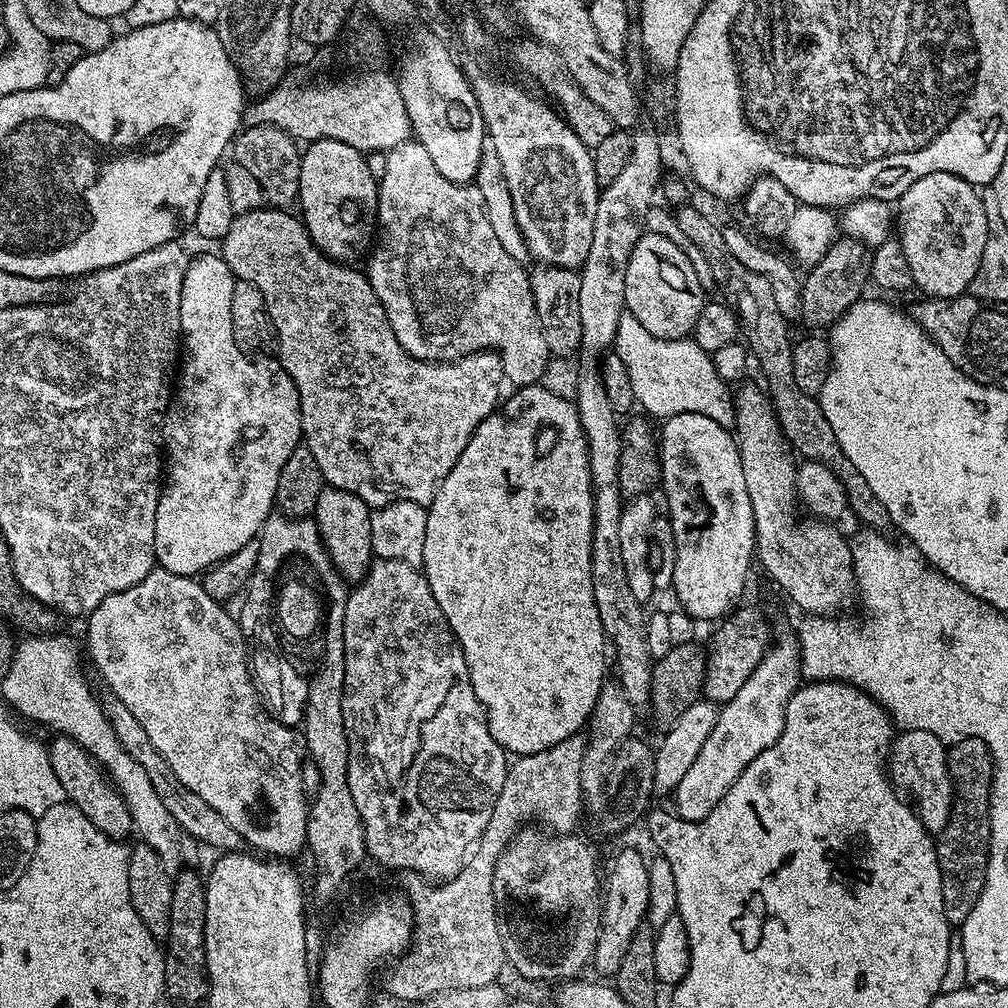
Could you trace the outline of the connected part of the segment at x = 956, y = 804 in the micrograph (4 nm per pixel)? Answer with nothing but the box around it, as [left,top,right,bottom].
[935,738,992,925]

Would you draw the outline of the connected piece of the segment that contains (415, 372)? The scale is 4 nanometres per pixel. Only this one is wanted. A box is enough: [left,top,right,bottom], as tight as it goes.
[222,206,505,509]

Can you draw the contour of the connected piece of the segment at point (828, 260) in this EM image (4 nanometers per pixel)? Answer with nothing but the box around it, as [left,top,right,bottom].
[801,237,870,330]

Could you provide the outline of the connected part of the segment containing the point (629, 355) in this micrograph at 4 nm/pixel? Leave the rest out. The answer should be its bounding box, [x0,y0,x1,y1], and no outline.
[614,314,734,426]

